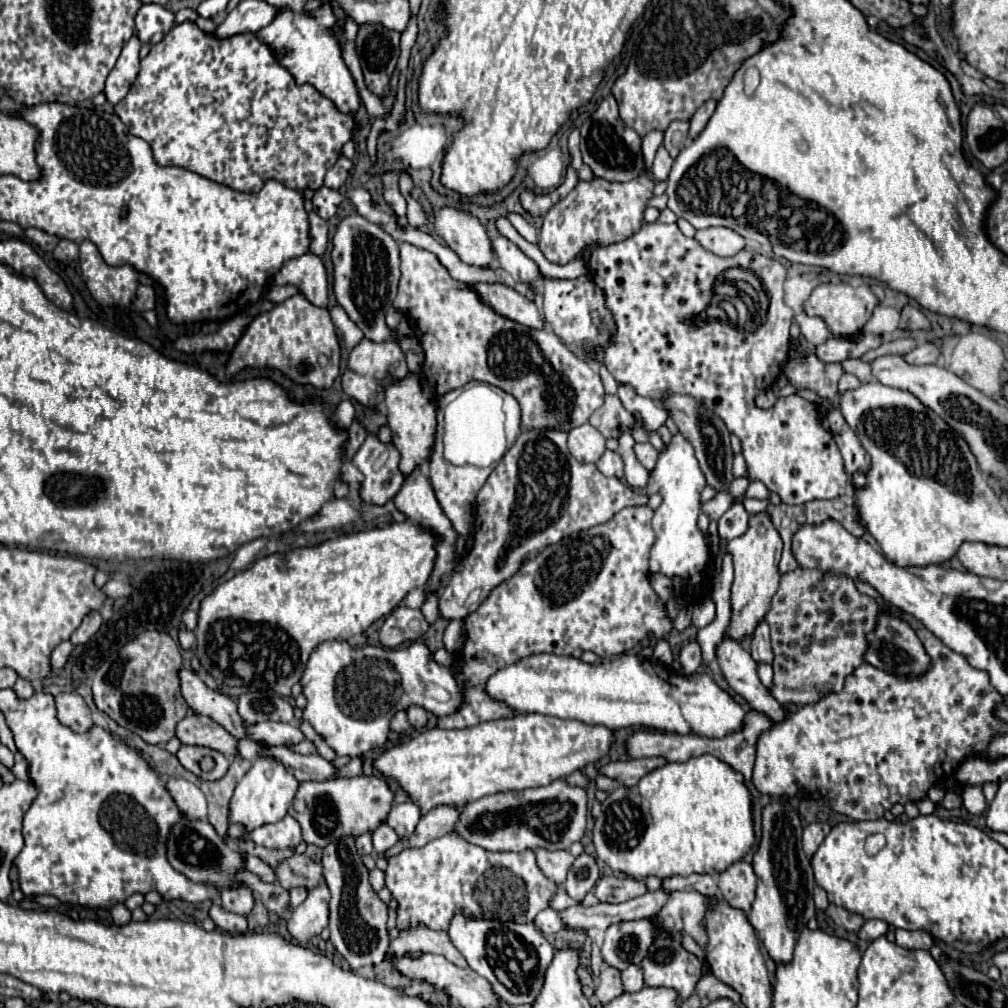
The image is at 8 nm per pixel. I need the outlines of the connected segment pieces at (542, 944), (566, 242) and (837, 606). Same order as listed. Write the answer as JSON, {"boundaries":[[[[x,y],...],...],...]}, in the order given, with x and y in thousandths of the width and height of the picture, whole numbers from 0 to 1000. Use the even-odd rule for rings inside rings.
{"boundaries":[[[[451,905],[443,923],[449,938],[459,946],[459,950],[463,952],[465,960],[471,962],[475,968],[483,970],[489,978],[491,984],[507,998],[513,996],[529,996],[531,990],[537,984],[539,978],[539,970],[541,970],[541,962],[549,950],[549,938],[543,935],[543,931],[533,923],[531,917],[513,917],[513,915],[495,915],[495,913],[481,913],[481,911],[469,911],[463,909],[461,905]],[[497,954],[503,956],[503,962],[497,960]]],[[[634,175],[626,181],[604,181],[598,177],[588,177],[586,181],[576,179],[539,214],[535,246],[545,260],[563,262],[584,242],[602,244],[606,240],[616,240],[638,222],[638,210],[646,194],[648,179],[644,175]]],[[[785,565],[775,571],[773,585],[765,595],[765,603],[761,605],[761,617],[765,621],[765,641],[767,641],[767,681],[763,688],[773,698],[793,698],[809,696],[809,692],[832,687],[836,683],[836,675],[852,657],[856,657],[856,645],[860,643],[858,629],[868,621],[868,613],[872,609],[872,601],[866,593],[860,593],[848,583],[848,577],[840,577],[840,573],[824,573],[824,569],[813,569],[813,565]]]]}

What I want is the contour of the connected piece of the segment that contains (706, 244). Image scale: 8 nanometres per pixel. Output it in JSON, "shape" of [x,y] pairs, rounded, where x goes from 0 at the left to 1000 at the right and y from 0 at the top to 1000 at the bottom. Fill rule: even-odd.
{"shape":[[[707,224],[707,226],[693,228],[689,232],[689,238],[699,248],[703,248],[711,254],[729,254],[739,244],[739,236],[735,232],[731,232],[729,228],[719,226],[719,224]]]}

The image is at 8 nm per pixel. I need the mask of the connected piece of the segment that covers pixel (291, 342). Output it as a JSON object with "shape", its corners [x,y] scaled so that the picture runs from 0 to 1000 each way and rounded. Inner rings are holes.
{"shape":[[[301,292],[289,294],[283,300],[273,302],[267,310],[251,315],[243,325],[241,333],[233,341],[223,368],[229,375],[245,363],[251,365],[275,365],[283,369],[295,381],[311,381],[313,385],[328,385],[330,377],[336,373],[338,347],[332,331],[332,321],[324,306],[309,302]]]}

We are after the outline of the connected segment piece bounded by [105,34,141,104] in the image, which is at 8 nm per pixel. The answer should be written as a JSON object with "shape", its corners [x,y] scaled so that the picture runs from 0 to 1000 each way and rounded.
{"shape":[[[132,34],[124,42],[120,56],[104,83],[104,95],[110,103],[116,103],[120,97],[124,97],[130,83],[134,81],[134,77],[138,73],[138,48],[140,48],[140,42],[138,42],[136,34]]]}

